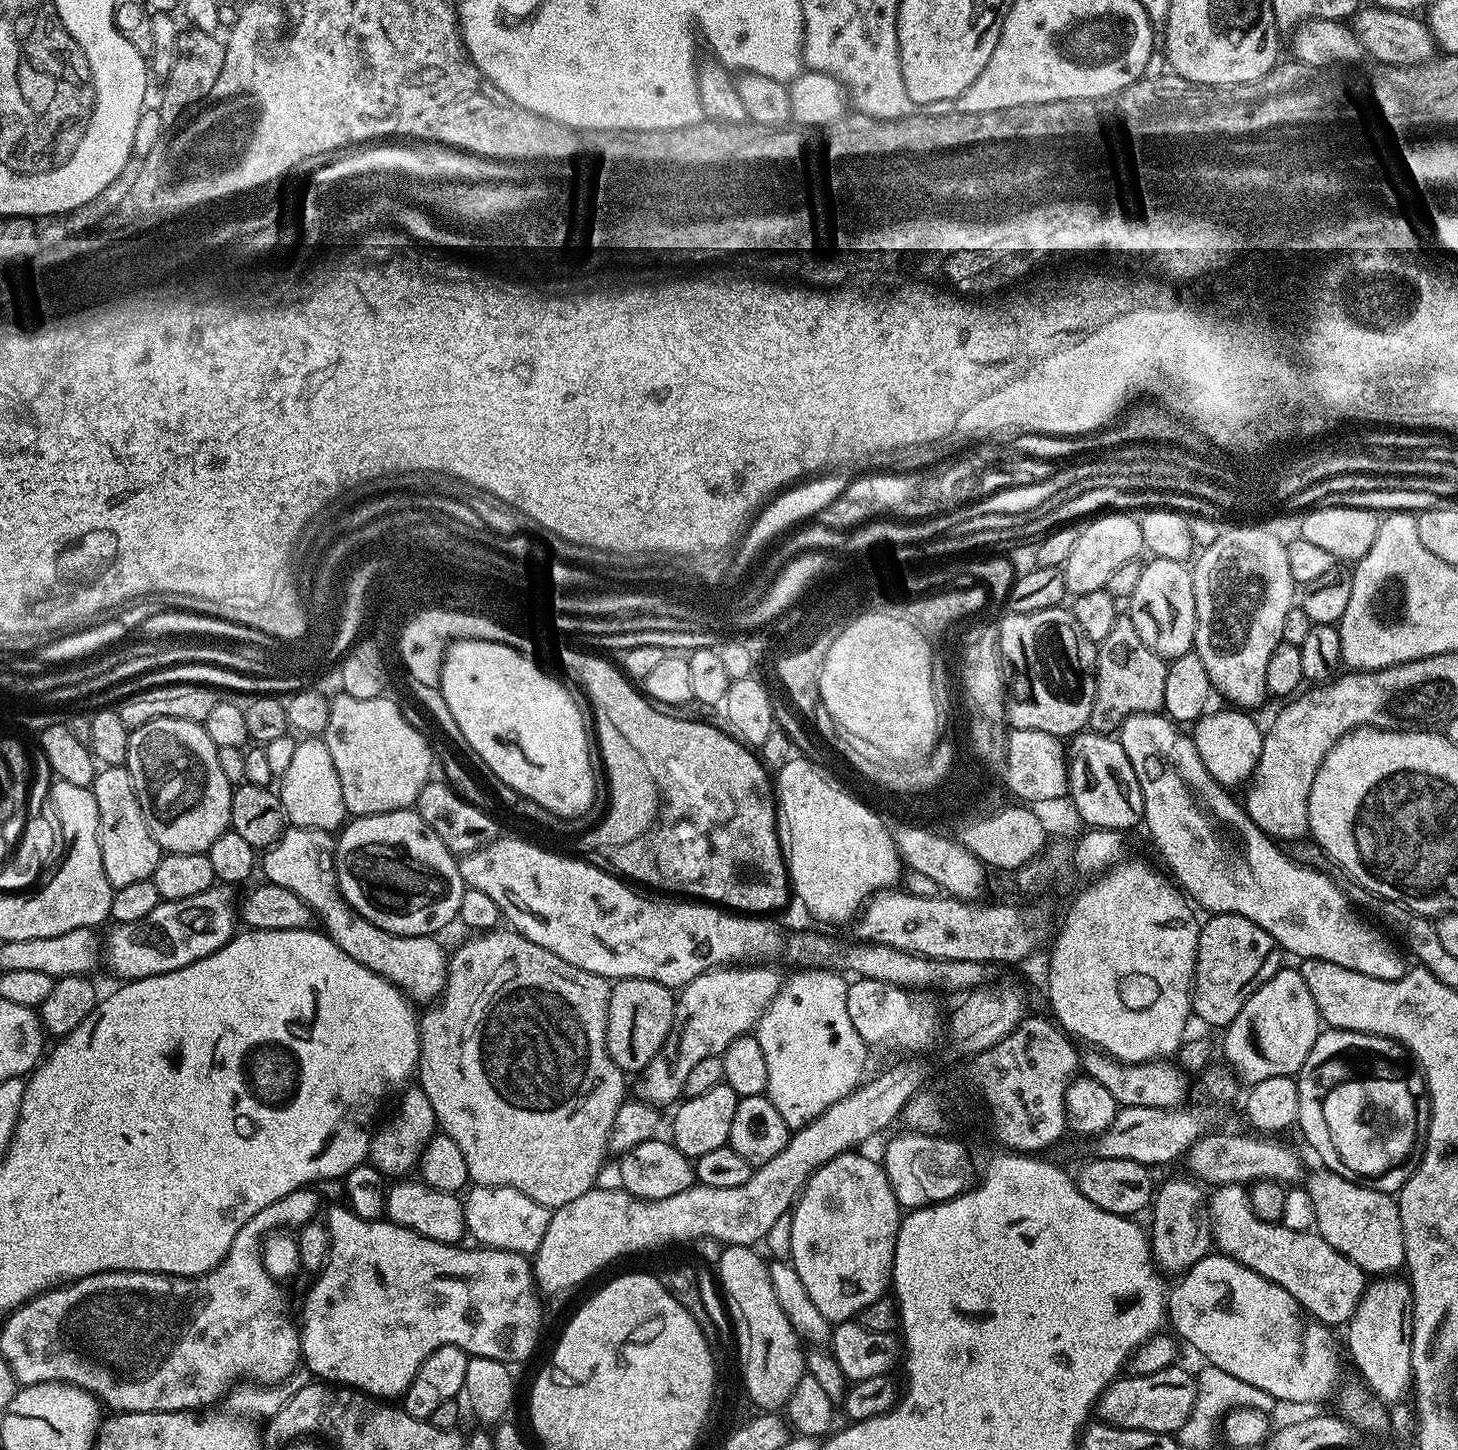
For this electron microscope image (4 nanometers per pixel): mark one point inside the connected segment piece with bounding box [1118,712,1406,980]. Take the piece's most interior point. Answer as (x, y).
(1224, 860)

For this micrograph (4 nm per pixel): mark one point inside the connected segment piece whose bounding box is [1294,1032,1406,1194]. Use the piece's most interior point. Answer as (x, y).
(1313, 1078)

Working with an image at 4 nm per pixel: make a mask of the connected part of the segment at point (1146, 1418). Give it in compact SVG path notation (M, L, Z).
M1181 1366L1158 1371L1158 1374L1124 1374L1109 1384L1099 1398L1098 1416L1105 1424L1122 1426L1130 1430L1158 1430L1179 1433L1180 1427L1190 1418L1196 1401L1195 1375Z

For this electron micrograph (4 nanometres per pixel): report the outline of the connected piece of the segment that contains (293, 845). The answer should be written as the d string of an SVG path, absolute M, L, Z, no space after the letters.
M285 827L280 839L267 849L262 856L263 879L269 884L282 886L282 890L290 890L290 894L296 894L308 907L313 917L320 919L319 927L324 935L329 936L338 946L338 950L346 950L354 962L362 962L374 974L386 978L391 984L401 990L406 990L409 997L417 996L420 1000L431 1001L444 989L444 975L448 972L448 956L440 949L440 944L435 935L431 936L399 936L393 932L387 932L381 928L375 928L366 918L359 916L354 909L347 904L340 893L336 883L336 857L334 855L334 836L326 830L314 830L313 828Z

